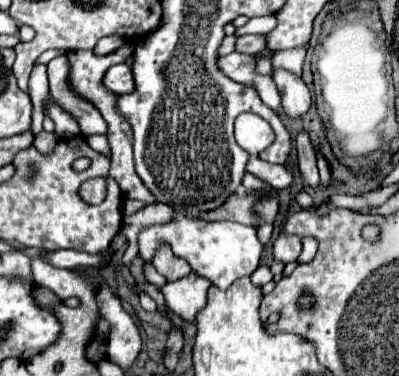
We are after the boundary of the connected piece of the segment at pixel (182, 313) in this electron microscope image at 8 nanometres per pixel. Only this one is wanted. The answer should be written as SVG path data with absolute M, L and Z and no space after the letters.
M190 272L188 276L184 276L176 282L168 282L160 290L166 298L168 308L178 318L182 318L184 322L194 322L198 310L202 310L206 304L206 290L208 288L210 288L208 278L200 278L198 274Z

